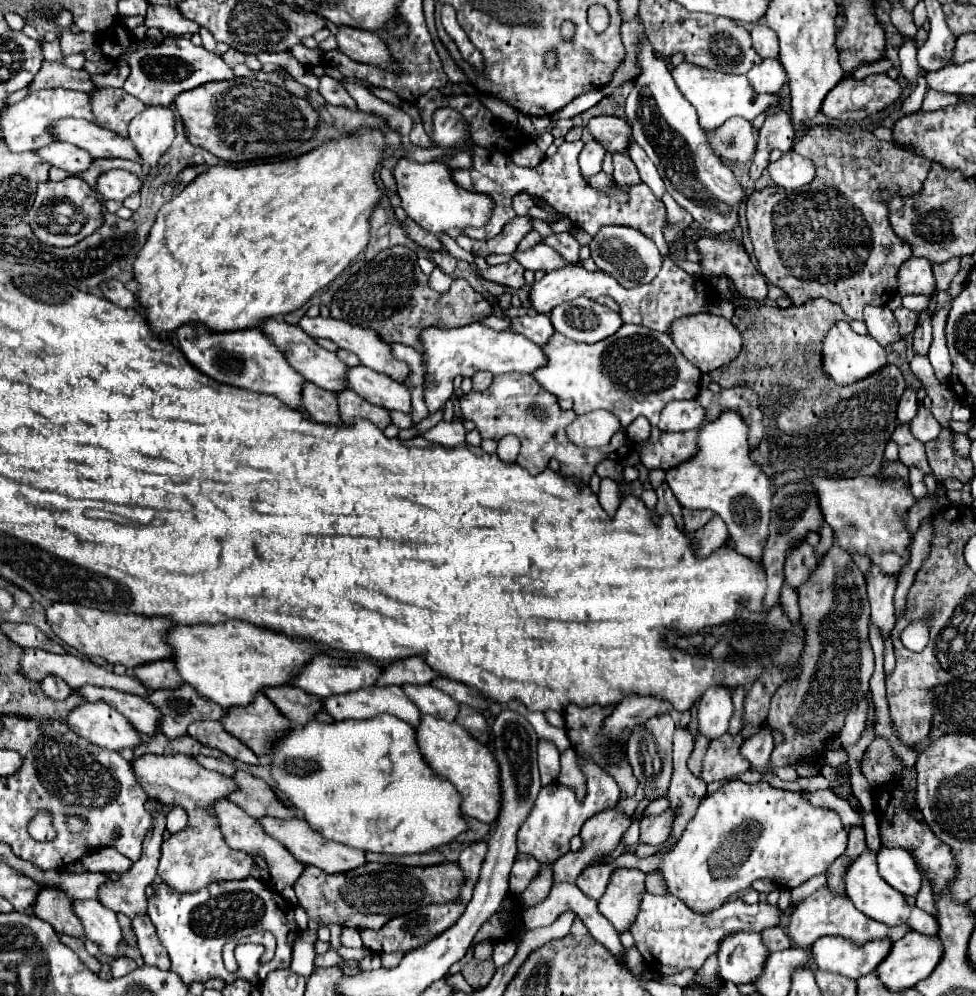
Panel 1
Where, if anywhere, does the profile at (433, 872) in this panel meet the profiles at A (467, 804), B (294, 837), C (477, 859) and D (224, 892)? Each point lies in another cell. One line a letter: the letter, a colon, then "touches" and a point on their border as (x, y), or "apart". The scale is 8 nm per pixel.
A: apart
B: touches (333, 872)
C: touches (465, 876)
D: touches (292, 948)

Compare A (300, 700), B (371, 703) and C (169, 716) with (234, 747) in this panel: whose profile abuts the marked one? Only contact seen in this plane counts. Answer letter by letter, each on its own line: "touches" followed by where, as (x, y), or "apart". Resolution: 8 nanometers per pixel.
A: apart
B: apart
C: touches (199, 721)

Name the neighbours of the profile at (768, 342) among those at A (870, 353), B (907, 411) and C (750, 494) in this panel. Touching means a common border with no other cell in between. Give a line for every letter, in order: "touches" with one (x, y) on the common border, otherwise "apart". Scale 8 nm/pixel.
A: touches (824, 366)
B: touches (897, 406)
C: touches (763, 470)

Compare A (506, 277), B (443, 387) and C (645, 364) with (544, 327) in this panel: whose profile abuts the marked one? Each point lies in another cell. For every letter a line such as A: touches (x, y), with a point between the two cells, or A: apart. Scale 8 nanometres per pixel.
A: apart
B: touches (524, 336)
C: touches (548, 339)

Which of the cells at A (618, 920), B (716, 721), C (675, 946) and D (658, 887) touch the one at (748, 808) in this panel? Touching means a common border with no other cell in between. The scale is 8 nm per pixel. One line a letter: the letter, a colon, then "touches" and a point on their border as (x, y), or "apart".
A: touches (632, 867)
B: apart
C: touches (692, 909)
D: touches (662, 877)

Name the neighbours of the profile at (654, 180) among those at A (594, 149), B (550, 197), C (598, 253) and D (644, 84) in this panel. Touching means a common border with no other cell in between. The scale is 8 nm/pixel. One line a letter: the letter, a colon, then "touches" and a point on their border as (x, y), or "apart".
A: apart
B: touches (651, 190)
C: apart
D: touches (652, 163)

